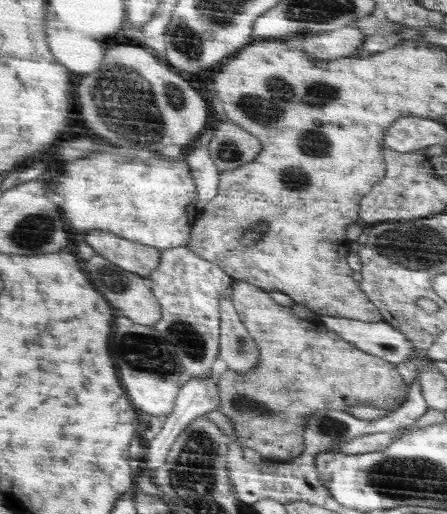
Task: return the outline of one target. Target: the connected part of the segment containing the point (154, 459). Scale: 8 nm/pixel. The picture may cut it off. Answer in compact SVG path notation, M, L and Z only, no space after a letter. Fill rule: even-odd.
M212 374L207 375L207 378L190 378L186 380L185 386L182 387L182 394L179 395L178 406L175 407L173 415L169 415L169 418L165 419L164 427L161 432L153 439L153 444L149 448L149 468L145 474L139 476L136 484L136 492L144 493L149 492L149 494L159 494L159 486L153 482L153 472L157 471L157 468L162 468L168 460L171 448L175 447L177 439L179 439L187 430L187 426L201 414L207 414L212 410L217 409L219 405L219 390L218 382L213 381Z

